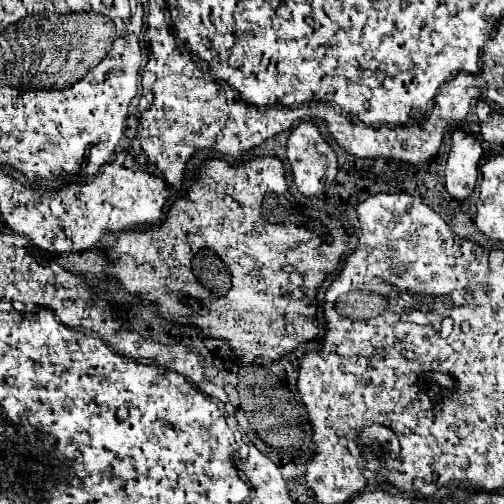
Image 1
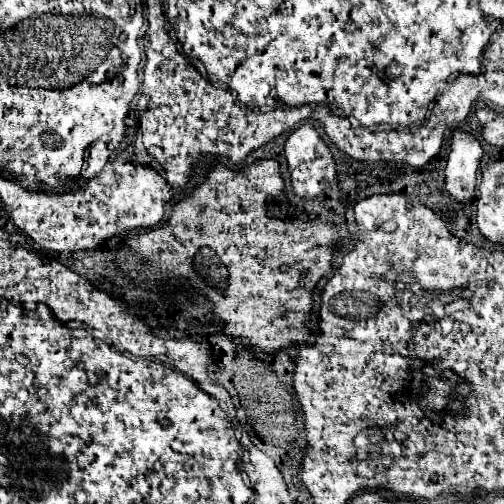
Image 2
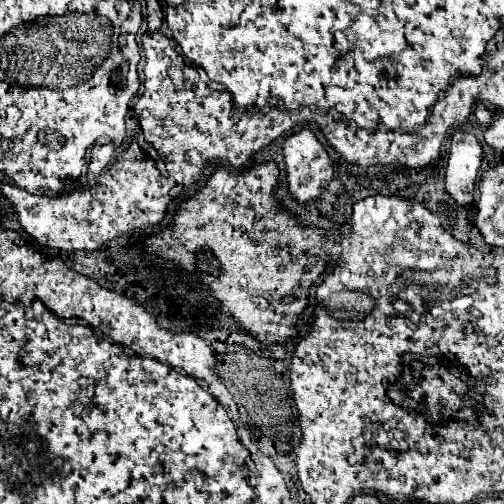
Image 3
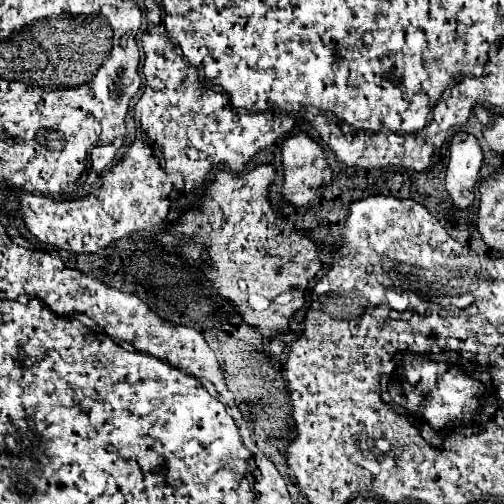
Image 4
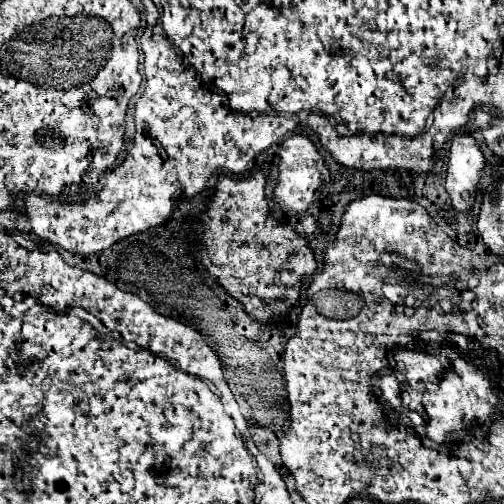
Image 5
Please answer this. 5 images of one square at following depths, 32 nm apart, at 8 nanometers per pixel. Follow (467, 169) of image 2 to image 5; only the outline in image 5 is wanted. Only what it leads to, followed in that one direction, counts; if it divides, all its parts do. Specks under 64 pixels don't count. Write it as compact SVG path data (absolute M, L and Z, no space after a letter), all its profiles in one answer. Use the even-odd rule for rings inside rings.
M460 132L452 138L448 158L446 192L450 194L454 210L466 212L476 200L476 190L484 170L484 156L476 140L470 134Z

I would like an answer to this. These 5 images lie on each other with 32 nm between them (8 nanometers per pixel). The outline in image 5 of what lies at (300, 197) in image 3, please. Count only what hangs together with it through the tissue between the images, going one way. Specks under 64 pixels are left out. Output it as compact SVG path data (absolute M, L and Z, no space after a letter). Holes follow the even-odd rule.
M294 134L282 142L280 158L282 158L280 160L280 176L278 176L280 182L274 190L274 200L278 206L282 206L290 212L302 212L312 204L316 190L330 180L330 170L326 168L324 158L320 156L314 142L300 134Z

